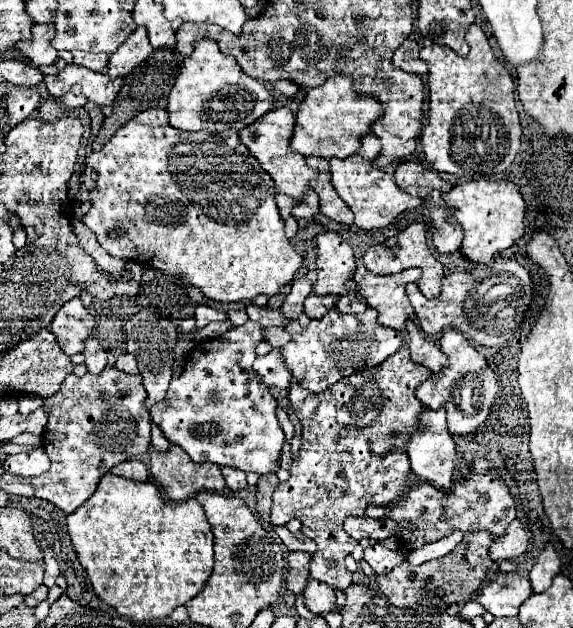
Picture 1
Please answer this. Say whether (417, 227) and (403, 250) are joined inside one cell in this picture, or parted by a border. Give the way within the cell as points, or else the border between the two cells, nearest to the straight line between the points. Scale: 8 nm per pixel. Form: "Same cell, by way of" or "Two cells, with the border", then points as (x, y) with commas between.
Same cell, by way of (415, 250)

